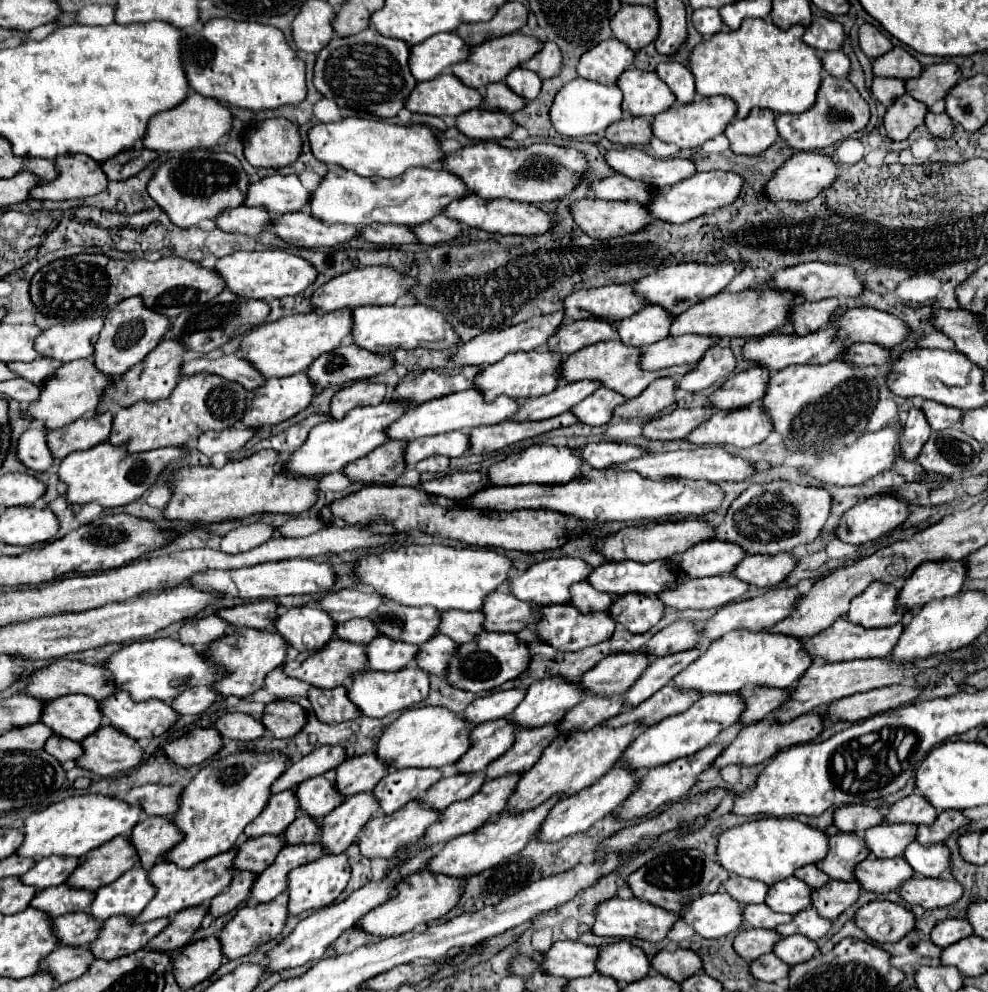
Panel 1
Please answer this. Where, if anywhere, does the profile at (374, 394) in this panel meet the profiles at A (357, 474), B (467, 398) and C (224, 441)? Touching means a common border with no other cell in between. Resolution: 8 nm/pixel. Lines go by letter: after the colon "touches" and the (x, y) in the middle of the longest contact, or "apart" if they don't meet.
A: apart
B: apart
C: apart

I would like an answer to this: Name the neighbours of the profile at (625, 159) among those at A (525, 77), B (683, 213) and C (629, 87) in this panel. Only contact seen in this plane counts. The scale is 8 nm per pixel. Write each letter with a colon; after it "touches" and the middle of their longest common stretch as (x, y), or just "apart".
A: apart
B: touches (675, 183)
C: apart

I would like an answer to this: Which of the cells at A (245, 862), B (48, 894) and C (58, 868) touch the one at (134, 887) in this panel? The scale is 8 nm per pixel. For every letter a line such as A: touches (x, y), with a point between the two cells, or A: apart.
A: apart
B: touches (90, 902)
C: apart

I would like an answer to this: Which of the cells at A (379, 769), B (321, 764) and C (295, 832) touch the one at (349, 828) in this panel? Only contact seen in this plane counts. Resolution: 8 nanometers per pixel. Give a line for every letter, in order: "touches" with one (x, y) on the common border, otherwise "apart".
A: touches (357, 793)
B: apart
C: touches (319, 830)

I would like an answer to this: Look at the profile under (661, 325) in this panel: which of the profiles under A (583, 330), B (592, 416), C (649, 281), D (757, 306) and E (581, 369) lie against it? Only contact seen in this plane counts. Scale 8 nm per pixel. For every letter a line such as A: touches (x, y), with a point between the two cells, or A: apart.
A: touches (616, 331)
B: apart
C: touches (661, 307)
D: touches (670, 326)
E: touches (627, 343)

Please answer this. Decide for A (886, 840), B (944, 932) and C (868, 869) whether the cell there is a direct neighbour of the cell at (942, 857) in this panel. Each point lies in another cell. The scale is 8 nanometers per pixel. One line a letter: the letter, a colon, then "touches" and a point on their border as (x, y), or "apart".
A: touches (906, 847)
B: apart
C: touches (908, 863)

